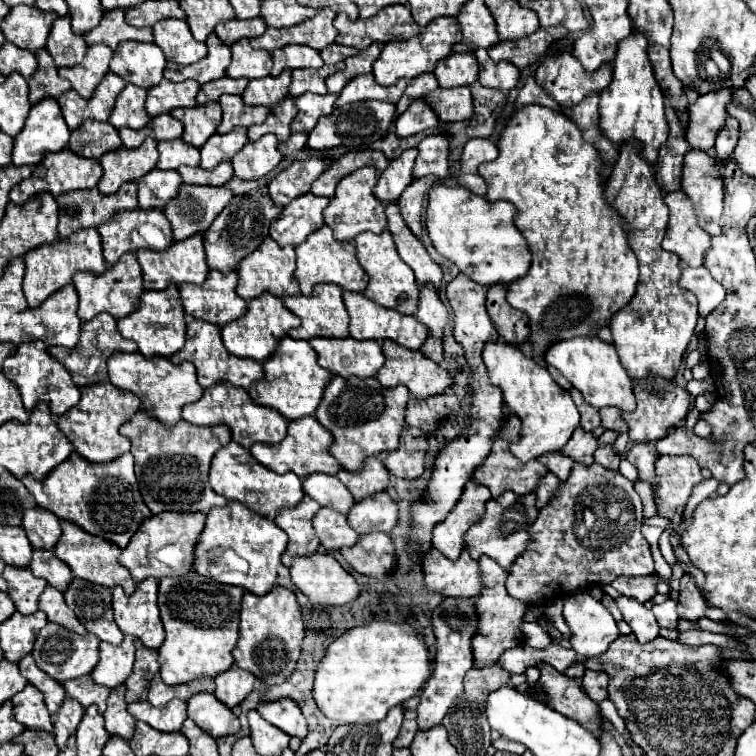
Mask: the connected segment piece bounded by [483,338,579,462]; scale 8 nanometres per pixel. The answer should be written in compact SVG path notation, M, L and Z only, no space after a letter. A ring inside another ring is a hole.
M503 338L497 342L487 342L483 350L483 362L491 382L503 390L505 404L521 418L521 440L519 444L511 446L513 456L521 462L527 462L545 452L561 450L571 438L573 430L579 426L579 412L569 392L557 386L543 366L539 366L533 358L527 358L517 346L507 344Z

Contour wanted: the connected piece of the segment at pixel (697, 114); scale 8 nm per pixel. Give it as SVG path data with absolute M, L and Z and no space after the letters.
M721 88L717 92L707 92L689 106L689 126L687 140L693 148L711 150L719 130L723 128L727 114L725 104L733 98L733 88Z

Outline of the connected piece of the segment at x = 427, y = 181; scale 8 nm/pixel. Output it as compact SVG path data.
M419 178L413 180L401 194L401 198L397 200L399 208L401 208L401 216L407 224L407 228L415 234L415 238L421 240L423 236L423 222L421 222L421 208L423 208L423 200L425 194L429 192L431 186L435 186L437 178Z

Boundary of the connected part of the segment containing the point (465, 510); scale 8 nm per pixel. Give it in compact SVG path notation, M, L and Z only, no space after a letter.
M471 476L455 508L447 514L443 522L433 528L433 546L449 560L459 558L463 550L463 534L467 534L467 530L483 516L485 502L489 498L491 492L487 490L487 486L475 482Z

